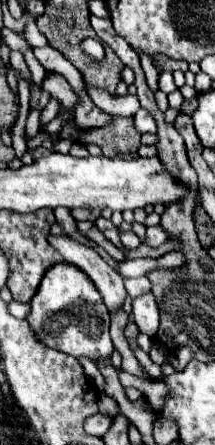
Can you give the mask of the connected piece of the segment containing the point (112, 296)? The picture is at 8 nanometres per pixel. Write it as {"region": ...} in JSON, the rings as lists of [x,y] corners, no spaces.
{"region":[[[48,235],[48,243],[64,257],[64,261],[80,265],[82,271],[100,289],[102,301],[110,311],[120,309],[126,289],[118,271],[112,268],[94,249],[70,239],[68,235]]]}

